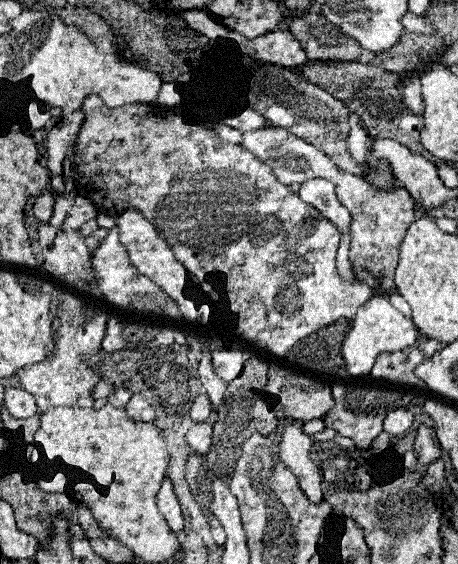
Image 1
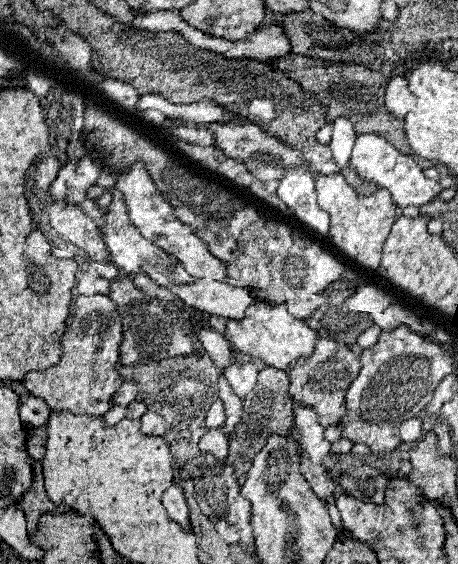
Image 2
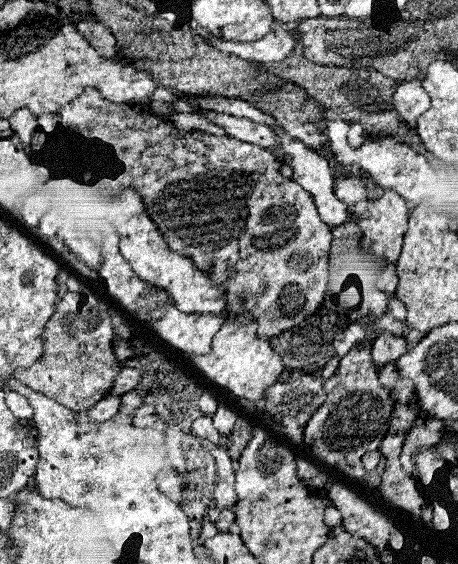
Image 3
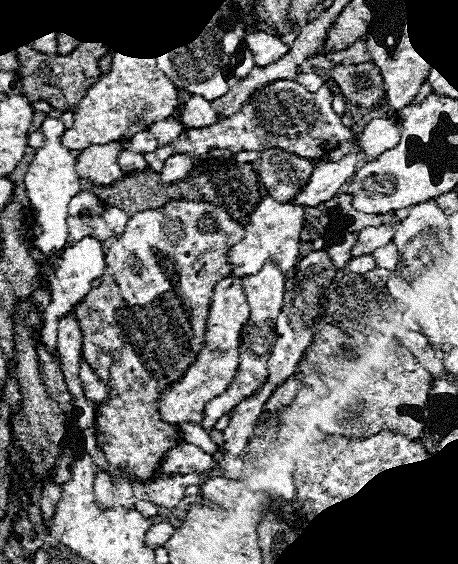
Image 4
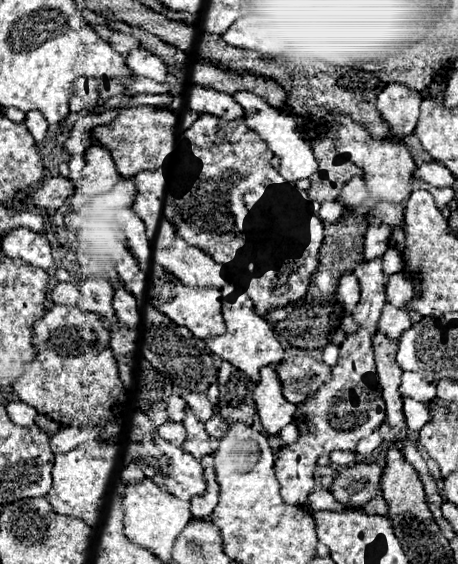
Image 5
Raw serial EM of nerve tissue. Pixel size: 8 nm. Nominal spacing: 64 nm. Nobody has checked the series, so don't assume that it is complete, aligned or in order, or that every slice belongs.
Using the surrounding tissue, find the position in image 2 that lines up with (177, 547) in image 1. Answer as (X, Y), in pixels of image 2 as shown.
(190, 556)

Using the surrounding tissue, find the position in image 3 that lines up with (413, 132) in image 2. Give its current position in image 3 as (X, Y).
(427, 131)

